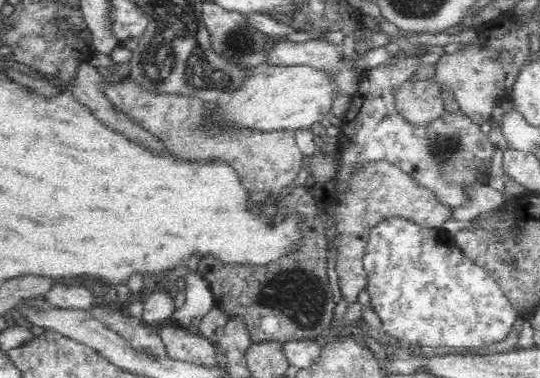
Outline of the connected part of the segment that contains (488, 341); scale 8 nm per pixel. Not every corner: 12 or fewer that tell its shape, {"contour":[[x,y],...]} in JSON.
{"contour":[[440,228],[371,229],[365,289],[406,345],[483,348],[518,312]]}

